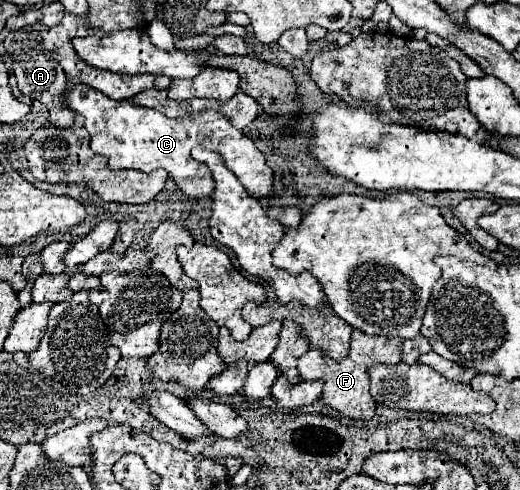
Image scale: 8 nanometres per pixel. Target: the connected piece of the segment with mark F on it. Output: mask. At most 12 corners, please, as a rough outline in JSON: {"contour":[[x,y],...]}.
{"contour":[[353,329],[349,357],[299,357],[301,379],[323,379],[323,401],[371,419],[369,365],[401,363],[397,337]]}

